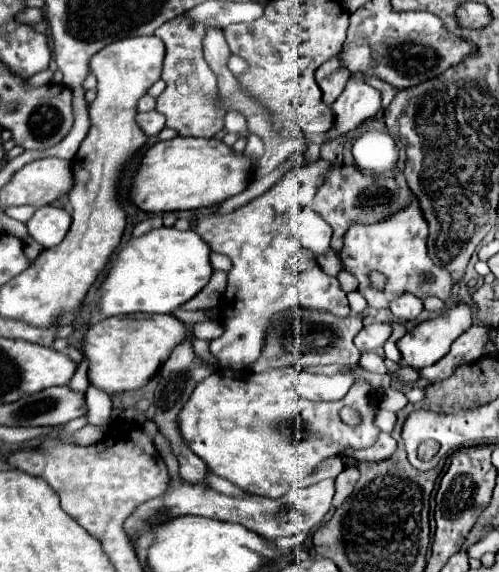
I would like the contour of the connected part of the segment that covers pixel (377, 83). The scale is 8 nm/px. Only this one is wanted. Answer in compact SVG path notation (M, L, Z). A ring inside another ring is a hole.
M371 78L371 80L369 80L369 84L373 84L373 86L383 94L383 102L381 102L381 106L383 106L383 108L385 108L385 106L393 100L393 96L397 94L397 88L387 86L385 82L381 82L381 80L377 80L377 78Z

